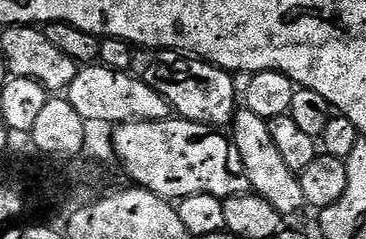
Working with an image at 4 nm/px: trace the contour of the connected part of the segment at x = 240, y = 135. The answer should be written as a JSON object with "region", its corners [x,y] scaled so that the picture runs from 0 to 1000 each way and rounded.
{"region":[[[650,448],[631,523],[631,582],[642,628],[653,628],[653,661],[664,661],[680,782],[699,816],[740,845],[740,862],[751,862],[751,879],[770,895],[811,887],[836,866],[820,732],[801,720],[784,678],[773,678],[760,619],[751,615],[751,590],[740,577],[732,502],[708,494],[708,477],[686,477],[675,448]]]}

